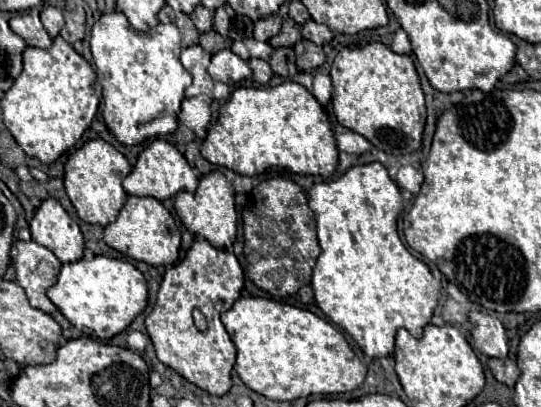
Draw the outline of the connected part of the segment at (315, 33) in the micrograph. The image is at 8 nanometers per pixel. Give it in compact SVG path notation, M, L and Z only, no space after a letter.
M309 19L309 21L303 25L301 33L303 33L305 39L313 41L315 45L325 45L325 43L329 43L329 41L333 39L333 31L331 31L327 25L315 23L313 19Z

